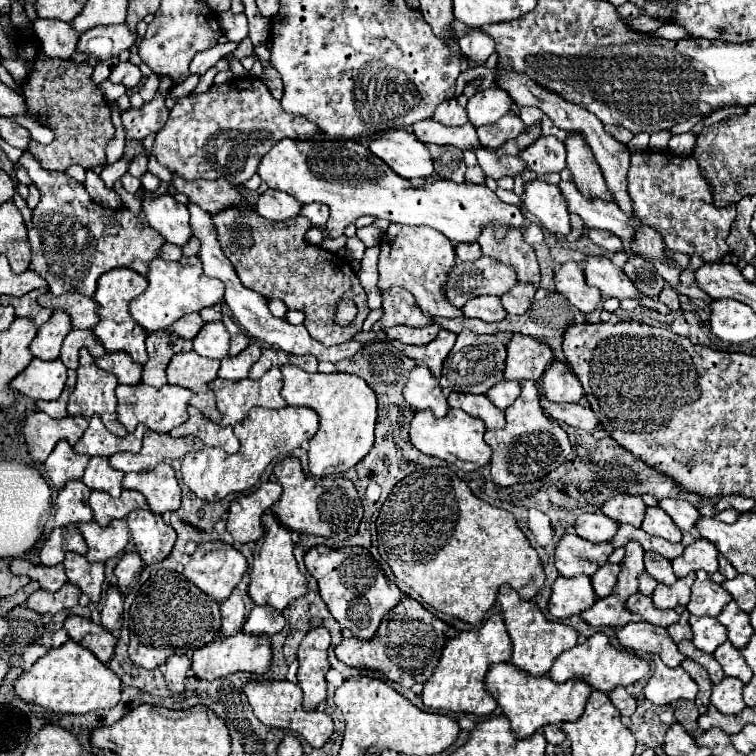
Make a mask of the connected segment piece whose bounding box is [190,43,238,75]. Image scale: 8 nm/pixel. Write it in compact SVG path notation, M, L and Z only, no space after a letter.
M224 43L224 45L214 45L206 51L200 51L198 55L194 55L192 63L190 63L190 73L194 75L204 75L210 67L214 67L218 63L218 59L222 59L226 53L234 51L238 47L238 43Z

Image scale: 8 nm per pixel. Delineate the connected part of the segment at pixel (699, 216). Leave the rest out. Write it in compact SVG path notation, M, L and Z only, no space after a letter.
M652 149L632 153L628 193L634 203L634 213L640 217L640 221L658 229L672 251L700 255L704 261L720 261L722 255L728 253L726 237L736 219L736 205L714 205L708 183L700 175L694 157Z

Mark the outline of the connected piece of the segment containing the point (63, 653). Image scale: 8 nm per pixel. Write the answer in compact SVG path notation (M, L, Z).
M68 639L64 645L50 649L40 657L30 671L22 673L14 691L28 703L38 703L56 713L90 713L96 709L116 707L122 693L122 679L104 663L100 663L92 651Z

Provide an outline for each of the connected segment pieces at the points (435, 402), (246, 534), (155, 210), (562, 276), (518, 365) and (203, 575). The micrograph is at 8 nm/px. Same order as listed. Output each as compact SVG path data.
M416 365L404 387L404 399L412 409L432 409L434 415L446 417L450 407L438 385L438 379L426 365Z
M266 481L254 493L234 499L230 503L228 523L226 523L234 541L240 543L258 541L264 535L260 517L268 507L272 507L280 499L280 495L282 495L280 483Z
M142 191L142 211L150 227L156 229L168 243L182 245L192 237L188 209L170 193L154 195L152 191Z
M566 261L554 275L556 291L562 293L582 313L592 313L600 303L600 291L586 283L580 263Z
M514 335L508 343L504 379L536 381L542 377L552 357L554 357L554 351L546 341L530 339L530 335Z
M208 541L200 543L192 553L190 563L184 567L184 575L220 603L242 581L246 569L246 557L232 545L224 541Z

